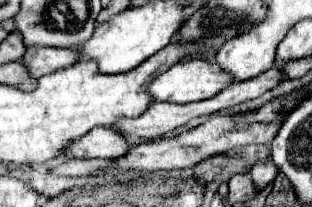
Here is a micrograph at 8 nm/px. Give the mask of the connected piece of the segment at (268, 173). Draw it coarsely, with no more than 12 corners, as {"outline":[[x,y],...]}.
{"outline":[[257,163],[249,175],[263,191],[277,175],[273,163]]}

